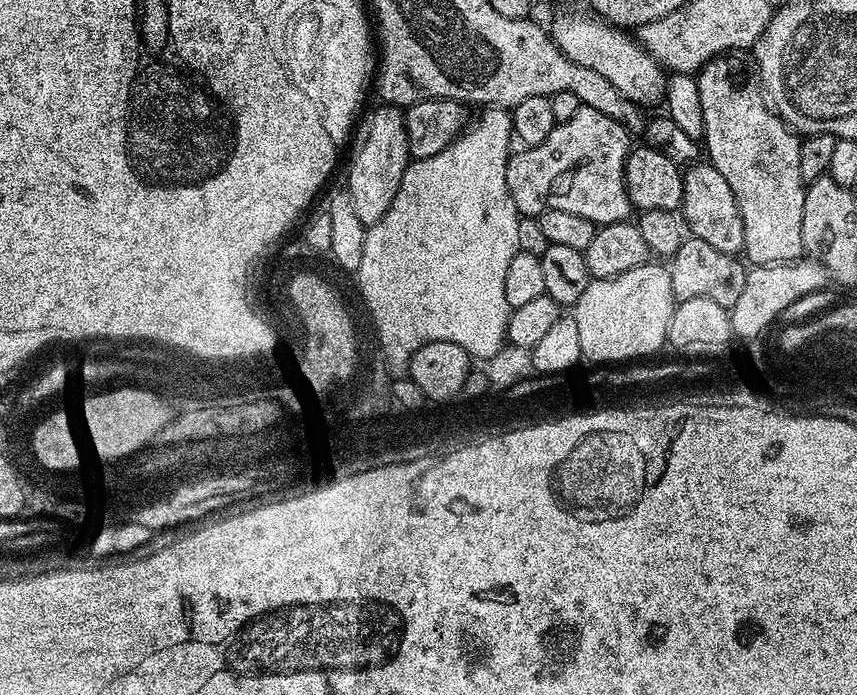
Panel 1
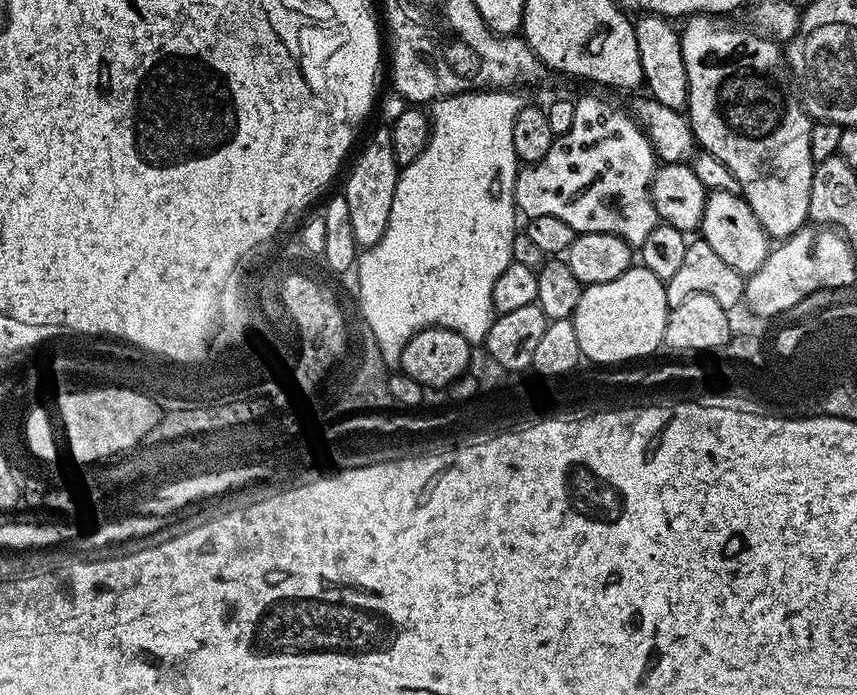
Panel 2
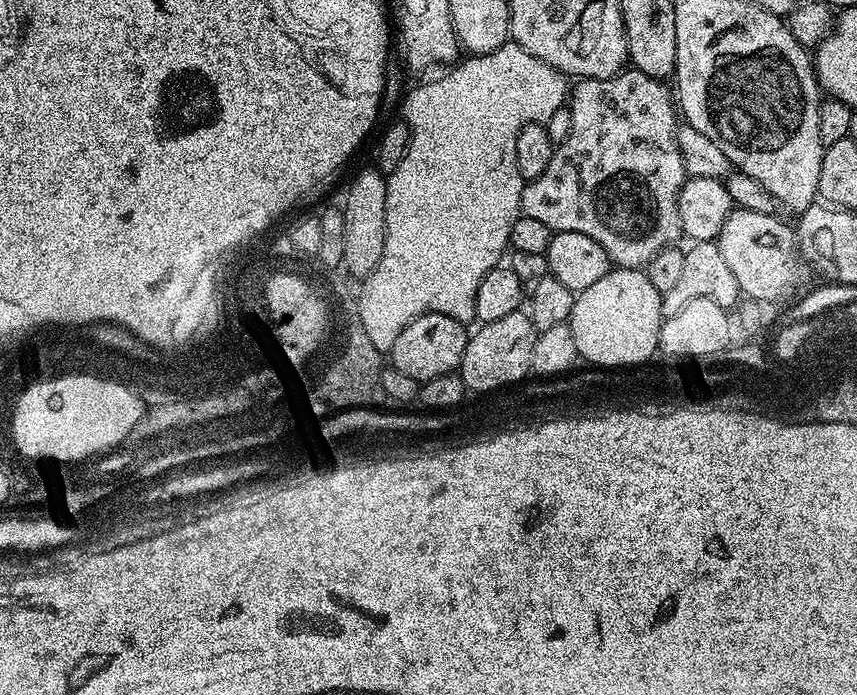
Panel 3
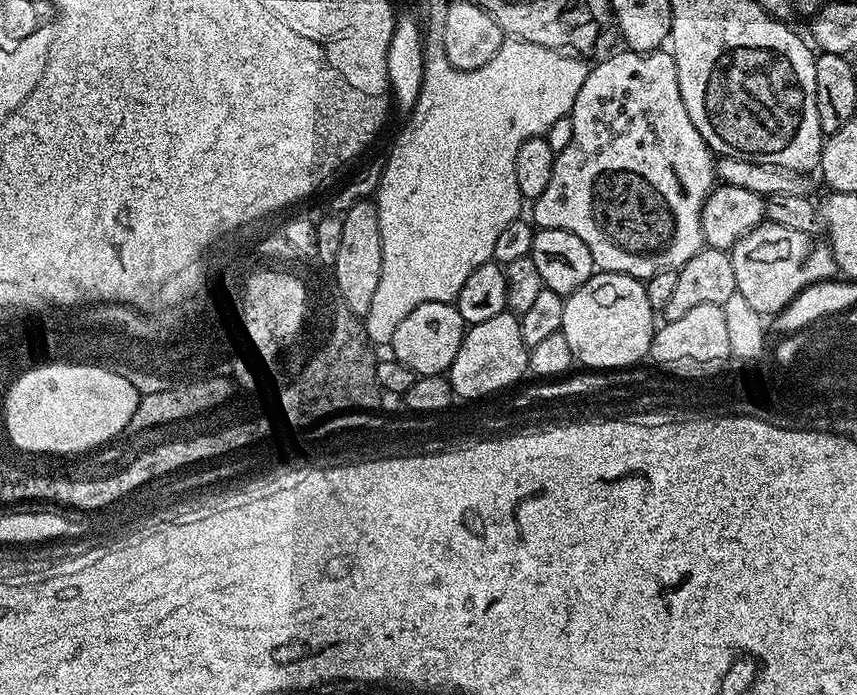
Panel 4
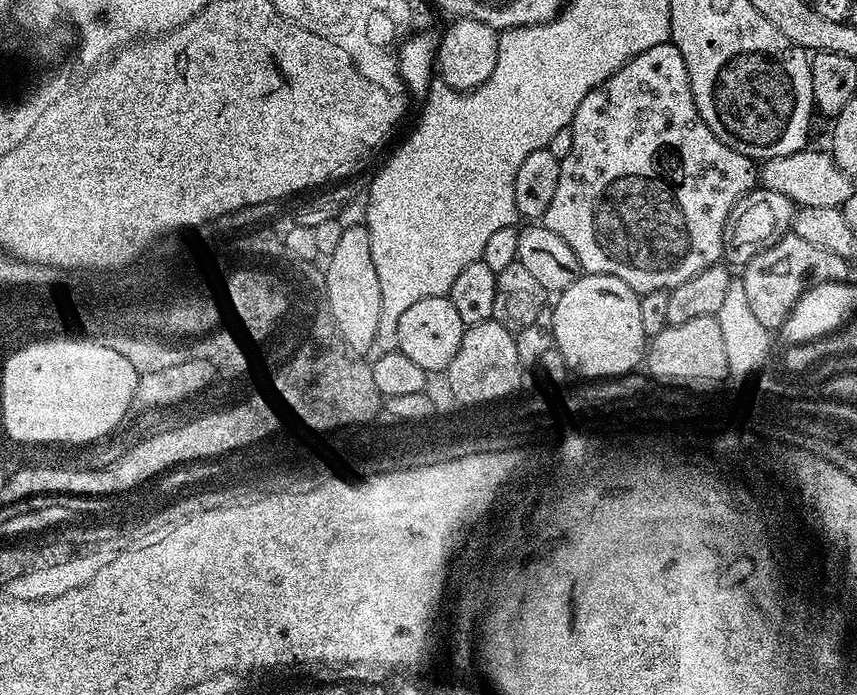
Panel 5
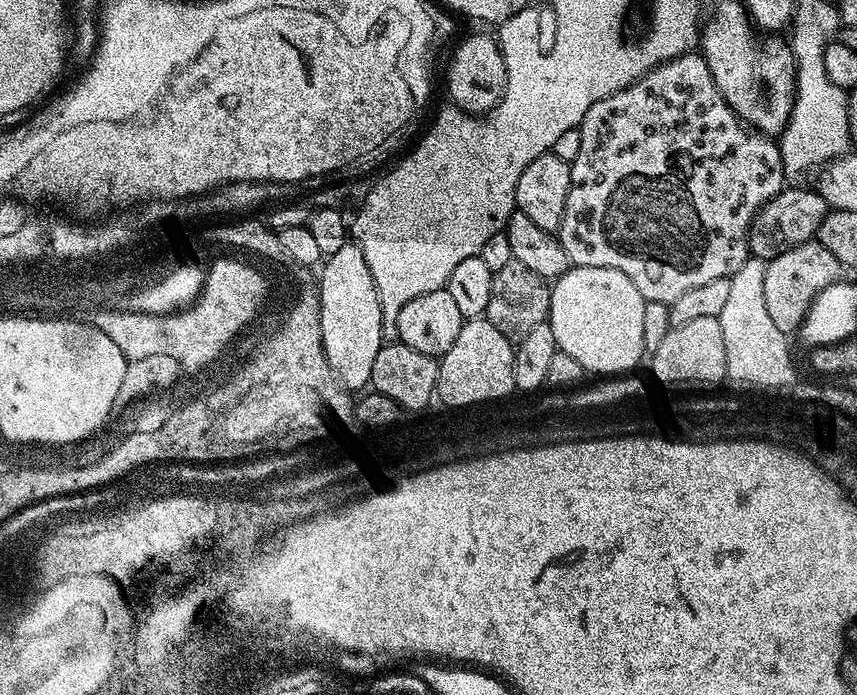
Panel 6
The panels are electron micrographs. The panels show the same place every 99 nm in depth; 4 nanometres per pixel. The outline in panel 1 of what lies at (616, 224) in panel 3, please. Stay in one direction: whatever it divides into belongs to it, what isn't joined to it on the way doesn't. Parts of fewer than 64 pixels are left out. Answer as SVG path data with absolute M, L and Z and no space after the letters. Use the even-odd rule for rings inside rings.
M581 104L574 118L556 123L546 142L538 142L538 146L533 148L521 147L520 152L513 151L509 155L506 186L516 203L516 211L521 217L539 218L546 210L566 210L566 214L578 214L598 226L628 220L634 212L625 180L625 164L634 144L631 139L633 137L628 129L614 122L614 118L606 118L606 114L601 114L599 110Z

